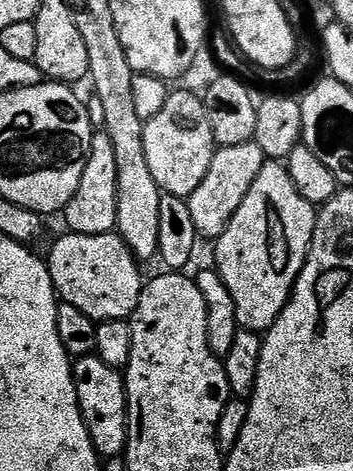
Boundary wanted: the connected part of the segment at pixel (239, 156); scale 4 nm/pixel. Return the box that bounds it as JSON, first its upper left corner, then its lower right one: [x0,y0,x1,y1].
[187,140,266,239]

